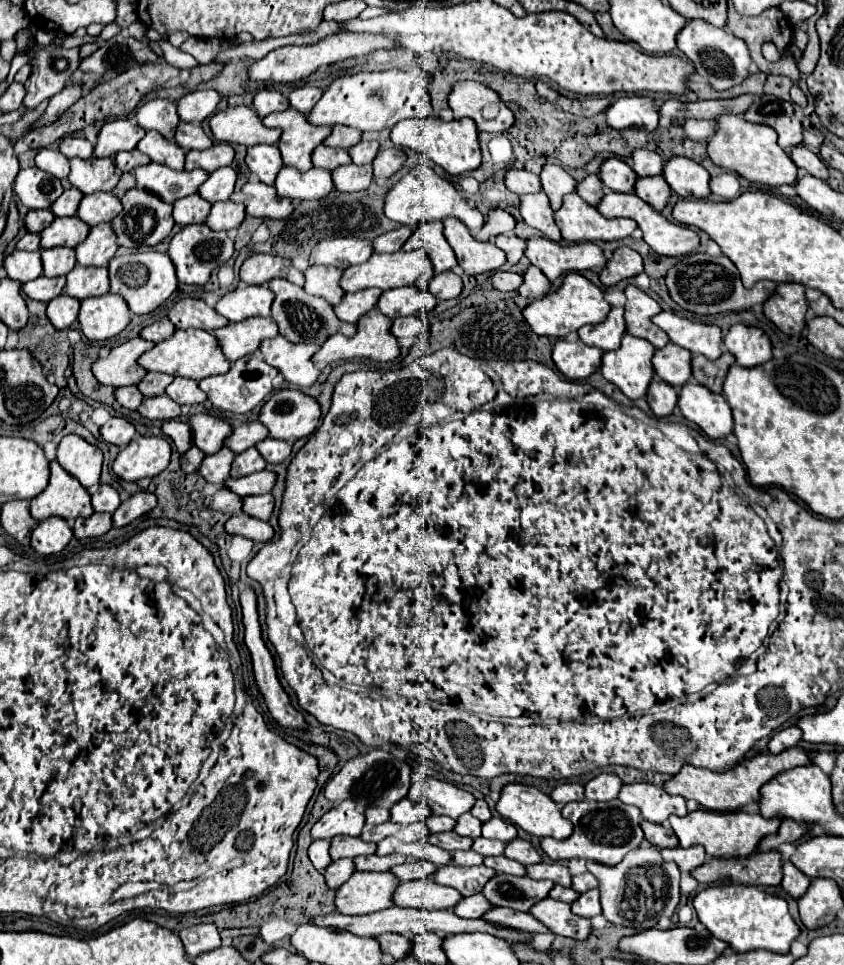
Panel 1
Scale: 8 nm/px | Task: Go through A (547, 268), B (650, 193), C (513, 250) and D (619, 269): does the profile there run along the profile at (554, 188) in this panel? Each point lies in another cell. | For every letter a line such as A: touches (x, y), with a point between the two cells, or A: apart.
A: apart
B: apart
C: apart
D: apart

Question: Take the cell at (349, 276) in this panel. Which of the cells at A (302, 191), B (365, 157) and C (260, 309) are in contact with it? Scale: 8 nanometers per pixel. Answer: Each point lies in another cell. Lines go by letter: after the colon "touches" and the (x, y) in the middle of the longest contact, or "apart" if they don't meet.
A: apart
B: apart
C: apart

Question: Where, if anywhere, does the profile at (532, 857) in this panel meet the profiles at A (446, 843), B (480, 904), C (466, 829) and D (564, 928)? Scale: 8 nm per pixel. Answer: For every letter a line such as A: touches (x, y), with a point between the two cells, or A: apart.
A: apart
B: apart
C: apart
D: apart

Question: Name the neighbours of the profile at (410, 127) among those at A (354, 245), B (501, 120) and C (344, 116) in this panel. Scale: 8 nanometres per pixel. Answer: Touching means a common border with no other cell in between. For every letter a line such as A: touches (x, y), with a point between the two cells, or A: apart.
A: apart
B: touches (469, 118)
C: touches (411, 117)

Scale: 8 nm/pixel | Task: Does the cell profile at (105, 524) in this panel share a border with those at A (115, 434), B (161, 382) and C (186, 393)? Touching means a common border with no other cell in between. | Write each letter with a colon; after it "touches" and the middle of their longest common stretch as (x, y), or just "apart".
A: apart
B: apart
C: apart

